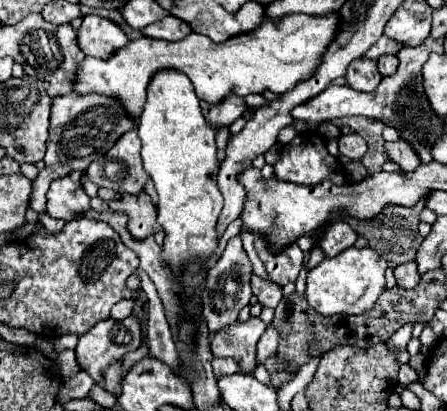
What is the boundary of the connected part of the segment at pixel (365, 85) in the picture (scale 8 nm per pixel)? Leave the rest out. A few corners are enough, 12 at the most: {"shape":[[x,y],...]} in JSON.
{"shape":[[353,60],[347,68],[349,88],[373,92],[381,82],[377,62]]}

